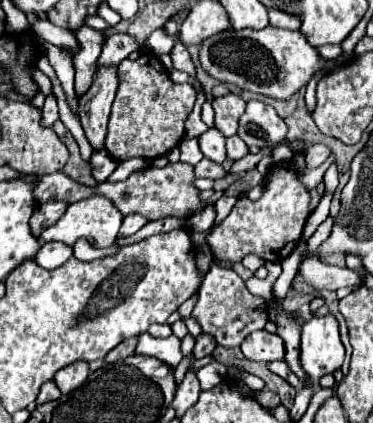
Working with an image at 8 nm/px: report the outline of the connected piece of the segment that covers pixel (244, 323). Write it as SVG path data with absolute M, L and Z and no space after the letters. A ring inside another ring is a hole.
M215 262L211 264L211 270L203 278L203 284L199 288L199 300L193 308L193 316L199 320L203 332L213 334L217 344L227 348L239 346L249 334L263 330L265 324L269 322L265 302L257 300L257 296L253 296L247 290L245 282L237 276L237 272L233 272L233 268L223 268Z

